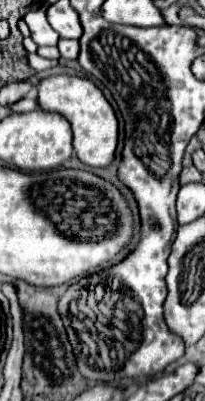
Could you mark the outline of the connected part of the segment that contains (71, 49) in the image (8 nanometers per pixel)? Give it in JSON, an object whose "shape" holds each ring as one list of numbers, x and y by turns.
{"shape":[[60,38,58,42,58,50,62,54,62,58,78,58,78,40,68,40,68,38]]}

